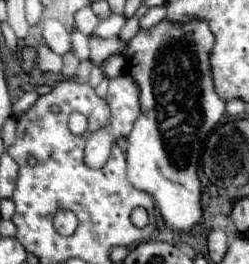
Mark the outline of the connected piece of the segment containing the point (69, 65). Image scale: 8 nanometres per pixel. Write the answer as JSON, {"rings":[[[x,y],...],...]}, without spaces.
{"rings":[[[67,53],[67,55],[63,55],[63,71],[61,73],[65,77],[73,77],[77,73],[77,65],[79,65],[77,57],[73,53]]]}

